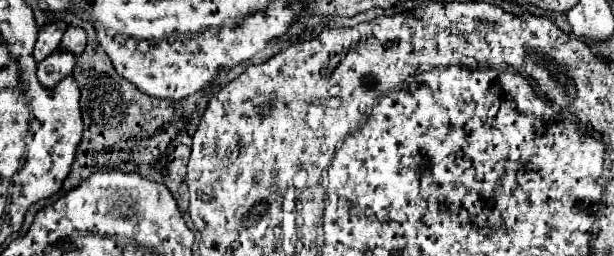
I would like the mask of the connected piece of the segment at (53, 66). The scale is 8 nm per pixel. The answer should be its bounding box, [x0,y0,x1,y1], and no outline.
[38,52,76,88]

